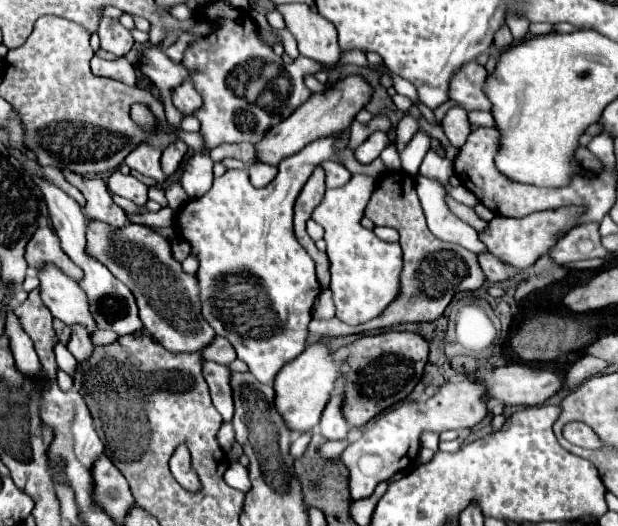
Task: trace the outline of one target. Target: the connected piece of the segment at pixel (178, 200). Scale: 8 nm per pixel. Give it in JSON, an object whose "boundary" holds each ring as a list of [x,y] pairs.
{"boundary":[[[180,181],[170,183],[170,185],[164,189],[164,193],[166,193],[166,199],[168,199],[168,207],[174,209],[174,211],[178,211],[178,209],[180,209],[182,205],[186,205],[186,201],[190,199],[190,197],[186,195],[186,191],[180,187]]]}

